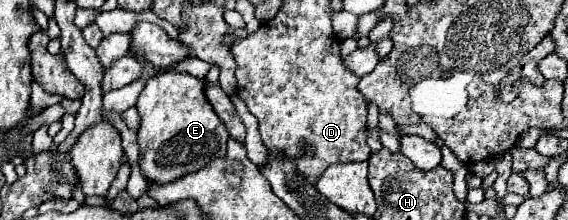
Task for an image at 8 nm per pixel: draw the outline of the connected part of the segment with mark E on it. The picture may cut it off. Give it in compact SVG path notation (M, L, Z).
M171 71L153 75L141 91L135 107L141 117L141 127L137 131L141 147L141 173L149 183L165 185L195 173L201 167L207 167L215 157L225 155L229 133L209 105L201 79L189 73Z

